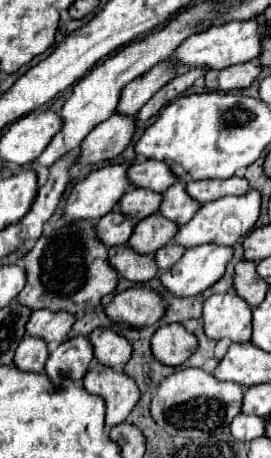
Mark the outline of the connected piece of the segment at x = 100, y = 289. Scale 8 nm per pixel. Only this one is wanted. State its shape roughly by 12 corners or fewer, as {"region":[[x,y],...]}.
{"region":[[96,219],[42,235],[16,299],[80,315],[120,275]]}

